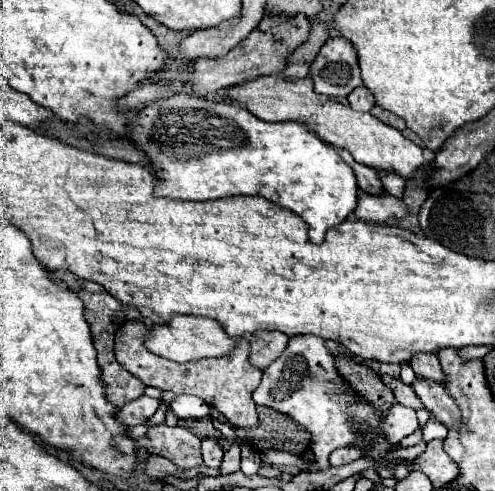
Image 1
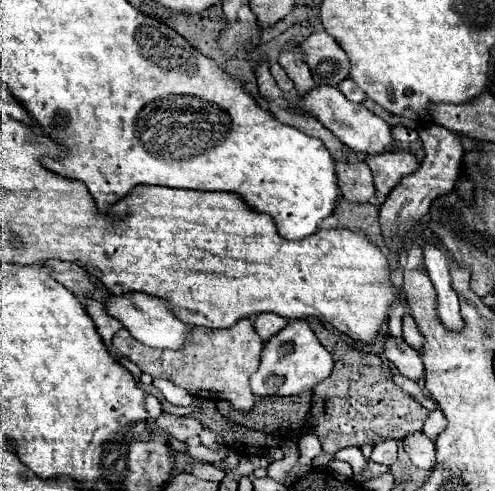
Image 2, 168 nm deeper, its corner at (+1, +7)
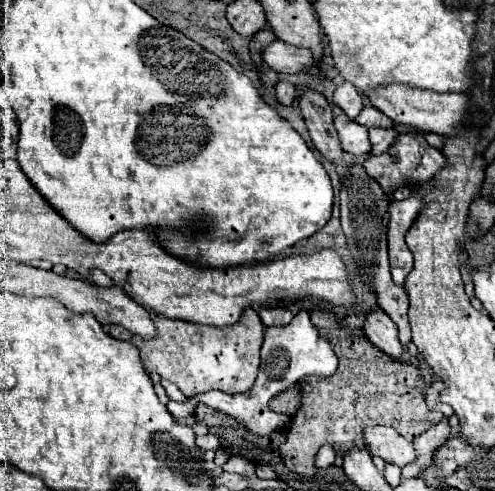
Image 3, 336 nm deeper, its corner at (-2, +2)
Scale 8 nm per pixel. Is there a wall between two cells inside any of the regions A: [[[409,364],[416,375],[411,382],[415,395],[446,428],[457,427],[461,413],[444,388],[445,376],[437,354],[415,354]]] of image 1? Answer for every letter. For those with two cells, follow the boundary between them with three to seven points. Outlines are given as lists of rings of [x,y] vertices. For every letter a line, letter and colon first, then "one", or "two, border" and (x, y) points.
A: two, border (416, 377), (430, 379), (443, 384)

